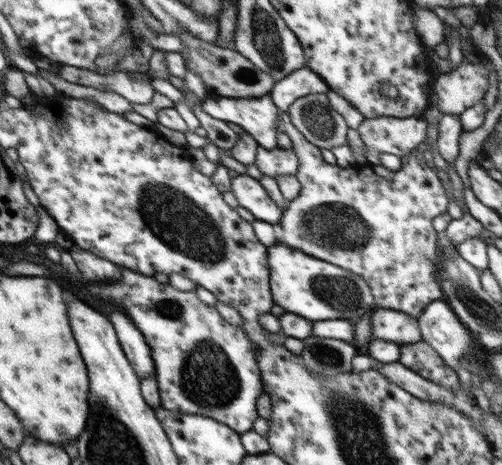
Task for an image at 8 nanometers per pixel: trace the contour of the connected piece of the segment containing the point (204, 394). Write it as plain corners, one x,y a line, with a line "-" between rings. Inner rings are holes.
120,266
118,281
108,283
90,283
90,295
118,305
134,322
153,351
155,377
159,386
161,407
179,414
204,415
226,424
236,433
252,430
252,423
258,419
256,399
265,391
262,385
261,371
257,362
257,351
242,326
231,325
224,320
215,306
203,303
195,290
180,291
169,282
159,283
154,276
139,274
136,270

